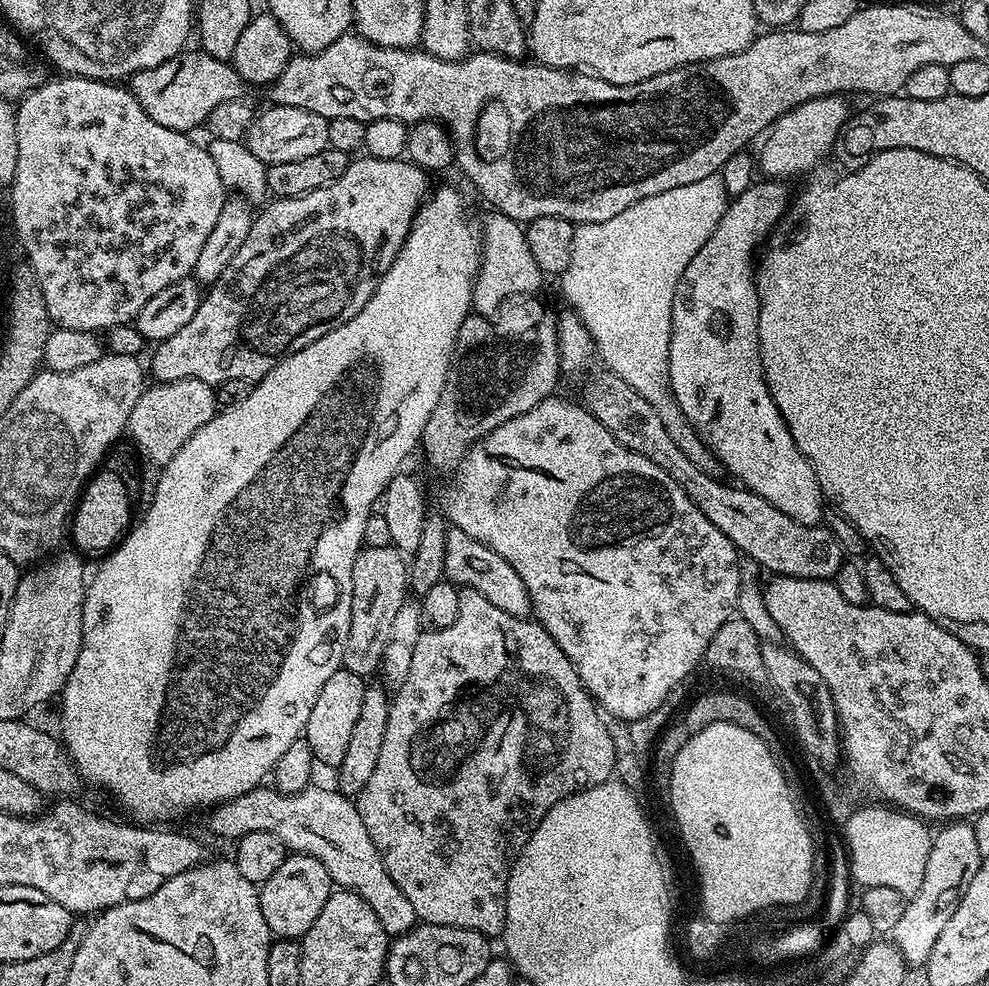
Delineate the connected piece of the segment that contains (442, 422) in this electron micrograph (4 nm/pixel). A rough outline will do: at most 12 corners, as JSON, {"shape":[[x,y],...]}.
{"shape":[[510,296],[458,330],[422,437],[432,468],[557,391],[560,325]]}

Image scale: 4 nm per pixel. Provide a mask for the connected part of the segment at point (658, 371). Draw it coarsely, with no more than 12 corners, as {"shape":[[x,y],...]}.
{"shape":[[717,174],[581,224],[559,277],[603,367],[702,474],[672,397],[676,287],[729,203]]}

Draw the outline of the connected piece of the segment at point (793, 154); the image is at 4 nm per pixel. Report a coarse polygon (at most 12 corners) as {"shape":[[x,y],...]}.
{"shape":[[843,95],[802,102],[768,129],[758,168],[808,172],[849,119]]}

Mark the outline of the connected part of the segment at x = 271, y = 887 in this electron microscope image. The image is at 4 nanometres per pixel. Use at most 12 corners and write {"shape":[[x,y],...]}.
{"shape":[[285,855],[259,885],[273,937],[300,940],[334,885],[318,858]]}

